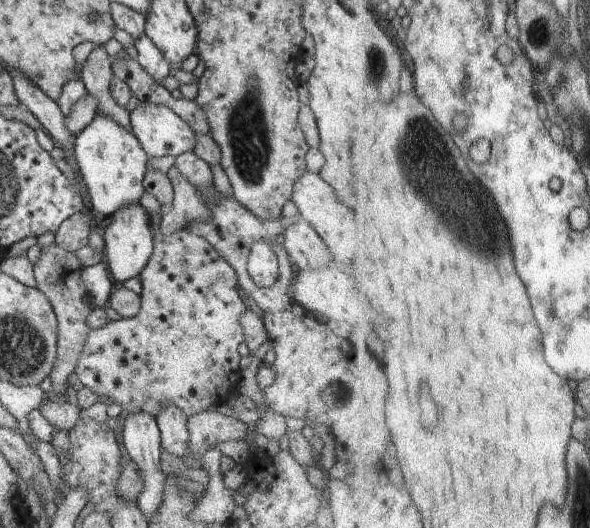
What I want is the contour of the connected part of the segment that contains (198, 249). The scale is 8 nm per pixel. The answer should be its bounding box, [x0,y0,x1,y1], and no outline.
[74,229,248,417]

